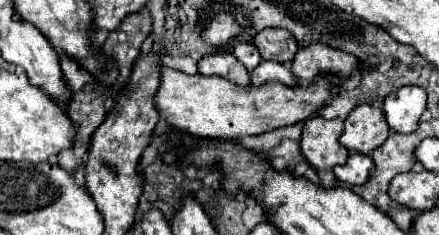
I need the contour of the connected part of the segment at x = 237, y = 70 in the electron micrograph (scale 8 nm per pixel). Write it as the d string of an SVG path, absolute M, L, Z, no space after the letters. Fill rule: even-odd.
M216 52L210 56L204 56L198 62L198 70L202 76L222 76L238 86L250 86L250 74L238 60L234 60L232 52Z

